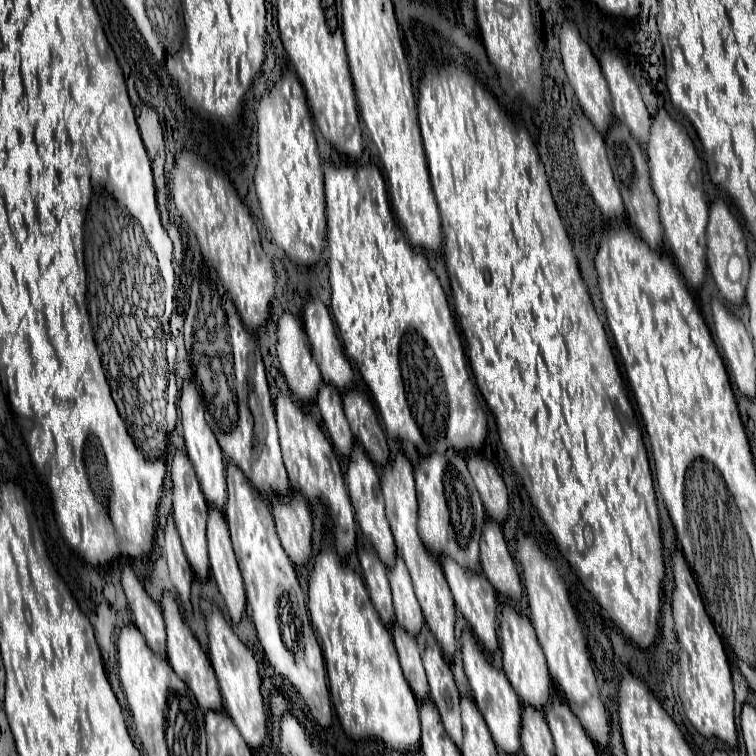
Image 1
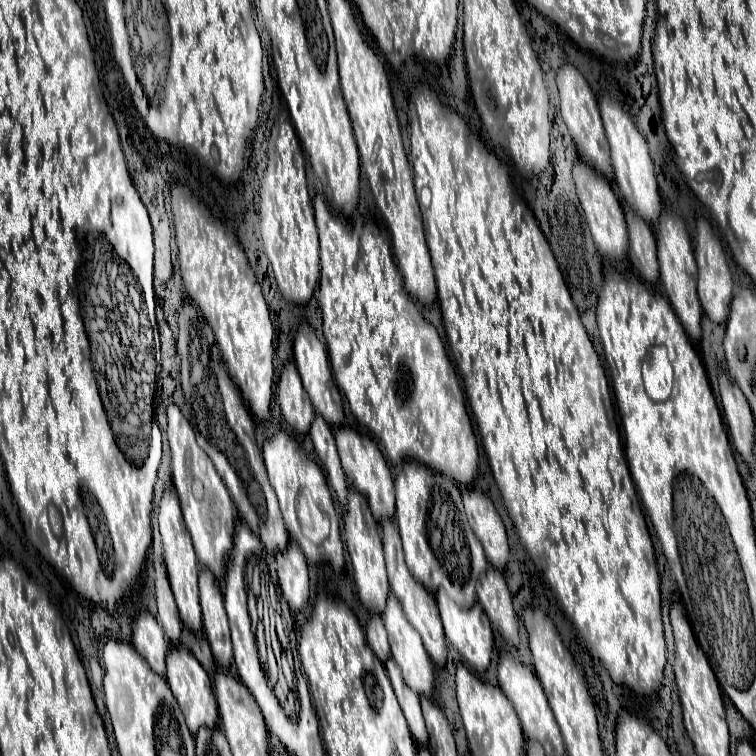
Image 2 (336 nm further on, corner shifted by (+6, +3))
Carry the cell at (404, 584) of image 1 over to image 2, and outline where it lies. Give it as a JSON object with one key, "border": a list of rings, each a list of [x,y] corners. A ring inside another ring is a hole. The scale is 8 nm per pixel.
{"border":[[[389,594],[389,598],[387,598],[387,608],[385,608],[385,612],[383,612],[381,618],[383,618],[385,630],[387,630],[387,634],[389,634],[391,656],[395,658],[397,666],[401,668],[403,680],[407,682],[407,686],[411,686],[411,690],[415,690],[415,694],[431,698],[431,696],[433,696],[433,664],[431,664],[431,658],[427,656],[419,634],[417,634],[415,628],[407,622],[407,618],[405,618],[405,614],[403,614],[403,608],[401,608],[399,600],[397,600],[393,594]]]}

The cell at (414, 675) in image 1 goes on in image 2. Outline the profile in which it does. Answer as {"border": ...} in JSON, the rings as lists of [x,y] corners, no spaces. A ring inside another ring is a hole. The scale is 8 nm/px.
{"border":[[[389,658],[385,662],[385,668],[387,668],[387,674],[389,674],[391,686],[395,690],[395,696],[399,700],[399,706],[401,706],[405,718],[407,718],[407,724],[409,724],[413,740],[419,746],[427,746],[427,728],[425,728],[425,722],[423,722],[423,714],[421,714],[421,706],[419,706],[419,696],[411,688],[407,688],[407,684],[403,682],[401,670],[395,664],[393,658]]]}

